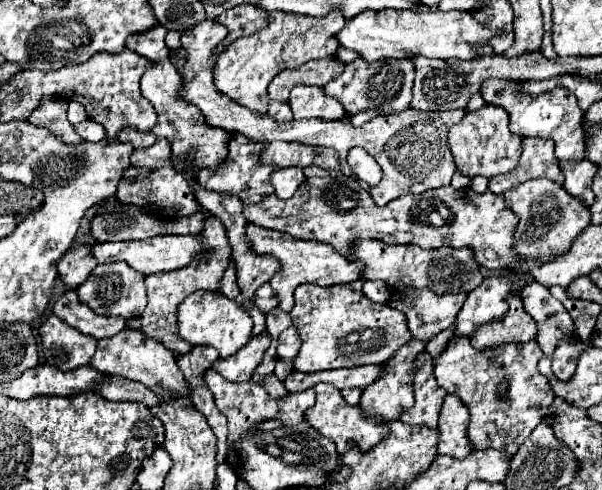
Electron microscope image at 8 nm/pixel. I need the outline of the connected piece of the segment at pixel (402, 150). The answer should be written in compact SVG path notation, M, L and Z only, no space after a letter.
M204 19L200 21L196 27L190 27L182 33L182 49L186 51L186 57L184 57L184 67L182 67L182 87L178 91L178 95L184 99L184 101L190 101L192 105L196 105L202 115L206 117L206 121L212 125L212 127L222 127L226 131L238 131L242 135L246 135L248 139L256 141L256 143L272 143L272 141L296 141L296 143L304 143L304 145L320 145L320 147L332 147L338 151L340 155L340 165L342 165L342 173L346 177L354 177L354 173L350 171L348 163L346 163L346 153L352 149L352 147L362 147L366 149L374 159L376 163L382 167L384 171L384 177L382 181L374 187L374 203L384 207L388 205L392 199L396 197L402 197L406 193L424 193L428 189L436 189L436 187L444 187L444 185L450 185L450 179L456 171L456 165L452 161L452 155L450 155L450 149L448 149L448 129L462 121L462 117L466 115L466 109L454 109L454 111L416 111L416 109L406 109L402 113L394 113L394 115L388 115L388 117L374 117L372 121L364 123L362 127L352 127L348 121L344 119L338 119L338 121L322 121L322 119L306 119L306 121L292 121L292 123L276 123L272 121L268 115L258 115L258 113L252 113L248 111L246 107L240 107L236 105L234 101L230 101L226 95L218 93L214 83L212 83L212 69L214 69L214 61L210 59L212 57L212 49L222 41L222 37L226 37L226 29L224 27L218 27L212 19Z

